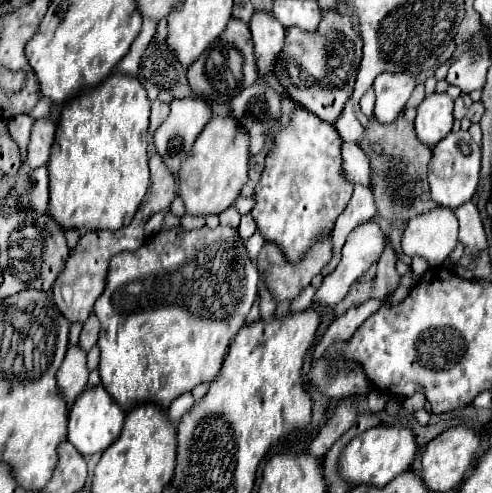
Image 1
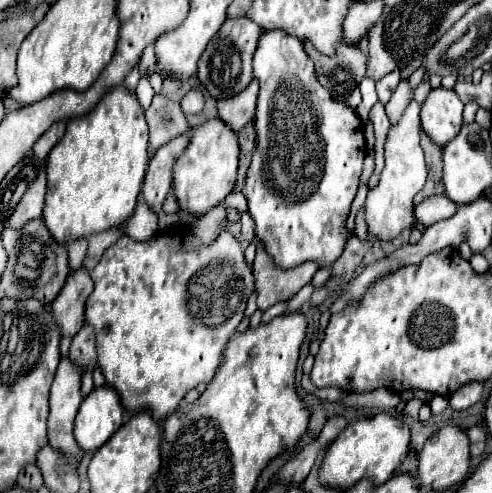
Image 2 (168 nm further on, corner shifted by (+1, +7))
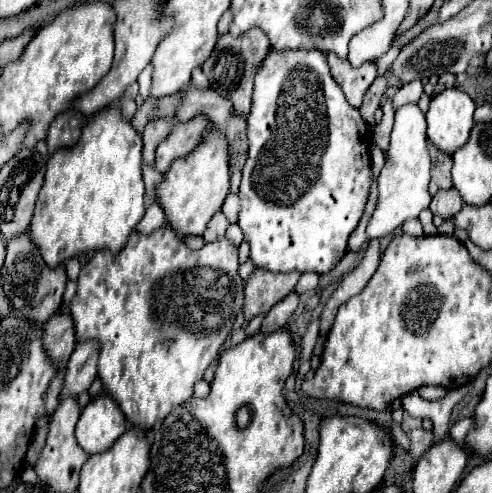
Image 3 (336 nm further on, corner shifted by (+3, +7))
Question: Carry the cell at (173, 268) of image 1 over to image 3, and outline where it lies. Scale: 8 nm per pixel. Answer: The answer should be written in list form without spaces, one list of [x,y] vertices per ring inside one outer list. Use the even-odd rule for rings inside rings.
[[[162,226],[156,232],[142,236],[138,232],[132,232],[128,238],[128,244],[124,246],[124,250],[118,256],[112,256],[110,252],[98,250],[96,254],[90,256],[90,260],[82,266],[80,278],[78,278],[78,290],[70,302],[70,316],[74,320],[74,332],[76,332],[76,342],[84,342],[84,340],[96,340],[100,346],[100,360],[98,360],[98,376],[106,388],[106,392],[112,396],[112,400],[116,400],[122,408],[122,412],[126,414],[128,422],[138,428],[138,430],[150,430],[156,422],[162,422],[176,406],[188,402],[194,394],[194,384],[196,380],[200,380],[206,372],[206,368],[216,360],[220,346],[224,344],[224,340],[228,338],[234,318],[242,312],[242,304],[244,304],[244,280],[238,276],[238,252],[236,248],[226,240],[220,238],[216,242],[206,244],[202,250],[190,250],[182,240],[178,240],[172,232],[172,228]]]

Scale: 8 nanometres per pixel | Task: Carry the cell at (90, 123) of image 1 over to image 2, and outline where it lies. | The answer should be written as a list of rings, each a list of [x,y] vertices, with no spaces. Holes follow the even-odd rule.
[[[124,86],[112,88],[102,100],[80,118],[72,118],[66,126],[64,138],[52,148],[48,156],[48,192],[44,206],[44,224],[52,238],[60,244],[120,226],[136,208],[142,190],[144,172],[148,168],[148,126],[144,108],[134,92]]]

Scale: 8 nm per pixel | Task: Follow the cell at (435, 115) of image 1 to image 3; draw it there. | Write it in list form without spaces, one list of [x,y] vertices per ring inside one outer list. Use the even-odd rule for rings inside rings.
[[[448,88],[432,98],[426,114],[428,140],[442,152],[454,154],[468,142],[476,102],[460,88]]]

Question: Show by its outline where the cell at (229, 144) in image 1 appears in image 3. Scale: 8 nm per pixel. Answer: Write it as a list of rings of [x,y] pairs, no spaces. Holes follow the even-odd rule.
[[[212,130],[188,156],[176,158],[156,186],[156,200],[166,214],[166,222],[184,240],[186,236],[202,236],[210,218],[220,212],[230,188],[228,144],[222,132]]]

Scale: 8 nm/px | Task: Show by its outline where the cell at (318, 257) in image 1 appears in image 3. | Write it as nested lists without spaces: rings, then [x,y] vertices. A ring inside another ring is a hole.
[[[256,268],[244,288],[246,292],[244,318],[252,320],[258,314],[266,314],[276,302],[280,302],[284,296],[288,296],[294,290],[298,278],[300,278],[300,272],[274,274],[274,272]]]

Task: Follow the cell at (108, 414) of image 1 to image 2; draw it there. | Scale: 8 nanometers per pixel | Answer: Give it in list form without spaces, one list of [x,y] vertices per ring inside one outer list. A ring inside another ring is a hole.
[[[110,386],[94,388],[80,404],[74,420],[74,438],[82,450],[98,450],[124,422],[118,394]]]

